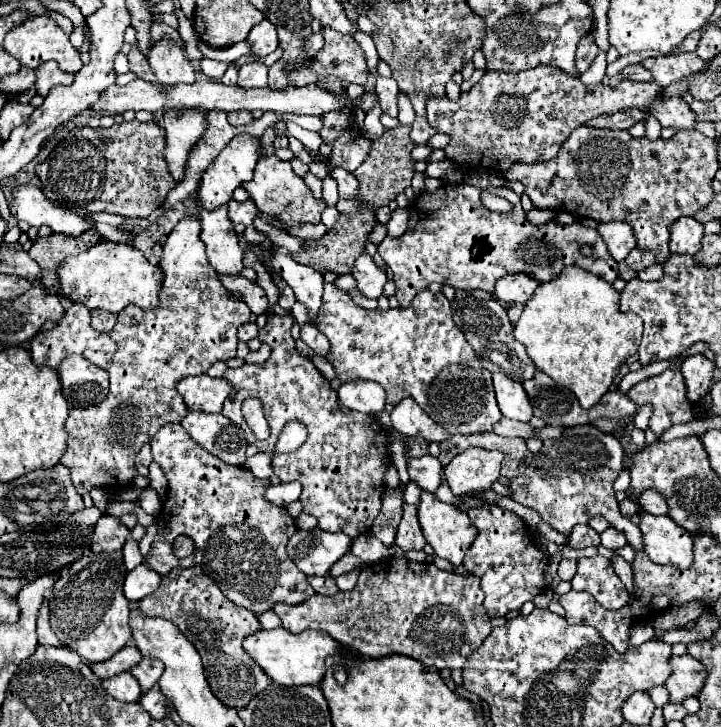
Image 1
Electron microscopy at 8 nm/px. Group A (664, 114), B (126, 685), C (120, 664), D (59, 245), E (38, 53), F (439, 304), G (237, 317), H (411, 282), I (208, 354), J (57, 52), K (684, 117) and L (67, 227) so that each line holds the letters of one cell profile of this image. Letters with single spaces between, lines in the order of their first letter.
A K
B
C
D
E J
F
G I
H
L

